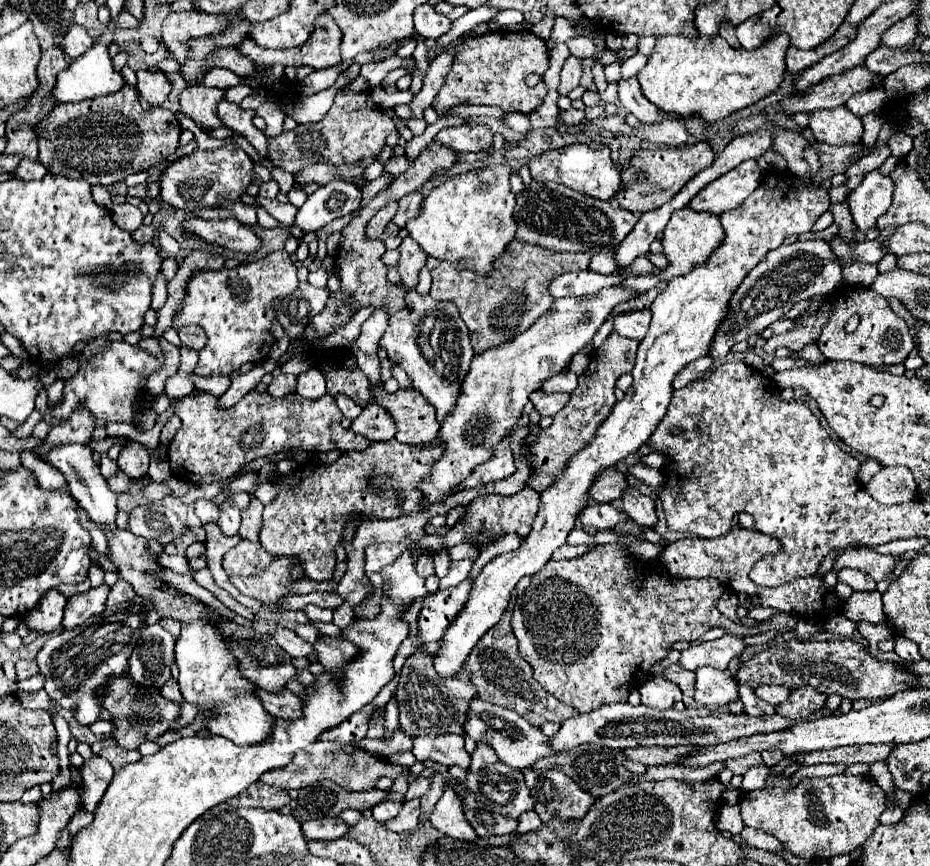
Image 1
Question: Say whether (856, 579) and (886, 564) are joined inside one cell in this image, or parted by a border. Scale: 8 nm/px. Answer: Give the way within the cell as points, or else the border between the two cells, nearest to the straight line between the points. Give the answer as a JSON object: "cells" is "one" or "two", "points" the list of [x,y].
{"cells":"two","points":[[838,573],[843,568],[854,568],[871,576],[876,583]]}

